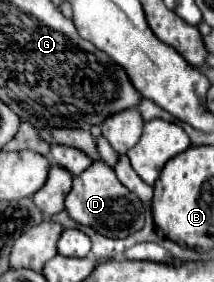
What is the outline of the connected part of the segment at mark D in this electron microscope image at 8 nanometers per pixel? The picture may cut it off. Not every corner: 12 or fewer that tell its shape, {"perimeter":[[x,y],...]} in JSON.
{"perimeter":[[96,160],[66,196],[66,212],[102,236],[144,226],[144,206]]}

